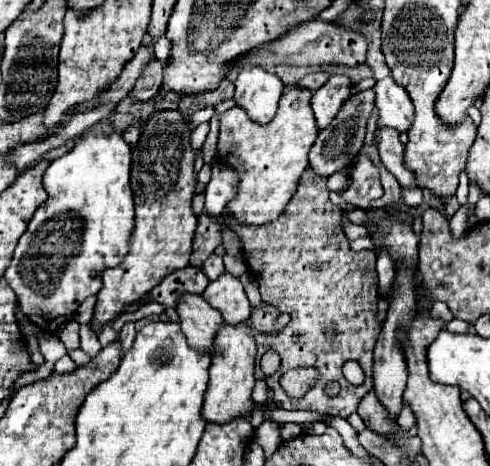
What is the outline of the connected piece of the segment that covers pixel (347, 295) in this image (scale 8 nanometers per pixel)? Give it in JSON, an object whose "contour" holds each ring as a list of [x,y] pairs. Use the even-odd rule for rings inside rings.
{"contour":[[[312,167],[306,169],[302,175],[302,181],[298,185],[296,195],[292,197],[290,205],[286,205],[284,213],[280,219],[266,223],[266,225],[244,225],[234,219],[234,215],[226,215],[228,227],[240,237],[242,249],[244,249],[244,259],[252,273],[256,275],[260,295],[264,303],[274,305],[280,313],[290,313],[292,321],[284,327],[284,331],[278,337],[268,337],[268,347],[274,347],[280,357],[282,365],[276,375],[266,377],[260,369],[260,363],[256,363],[256,379],[264,379],[270,389],[274,389],[274,401],[282,405],[282,409],[306,409],[306,411],[318,411],[318,413],[328,413],[332,417],[348,417],[358,409],[360,399],[372,389],[372,351],[380,333],[380,323],[376,321],[376,311],[378,311],[378,275],[376,275],[376,253],[374,251],[352,251],[350,241],[342,229],[342,209],[338,209],[334,203],[330,203],[330,191],[326,187],[328,177],[318,175]],[[324,327],[332,327],[336,331],[334,341],[328,341],[324,337]],[[346,361],[358,361],[362,371],[364,371],[364,383],[362,385],[352,385],[346,381],[342,375],[342,365]],[[292,367],[316,367],[320,373],[320,383],[316,387],[316,393],[306,393],[300,399],[288,397],[282,387],[280,387],[280,377],[286,369]],[[326,381],[338,381],[340,383],[340,393],[336,397],[326,395],[324,385]]]}

